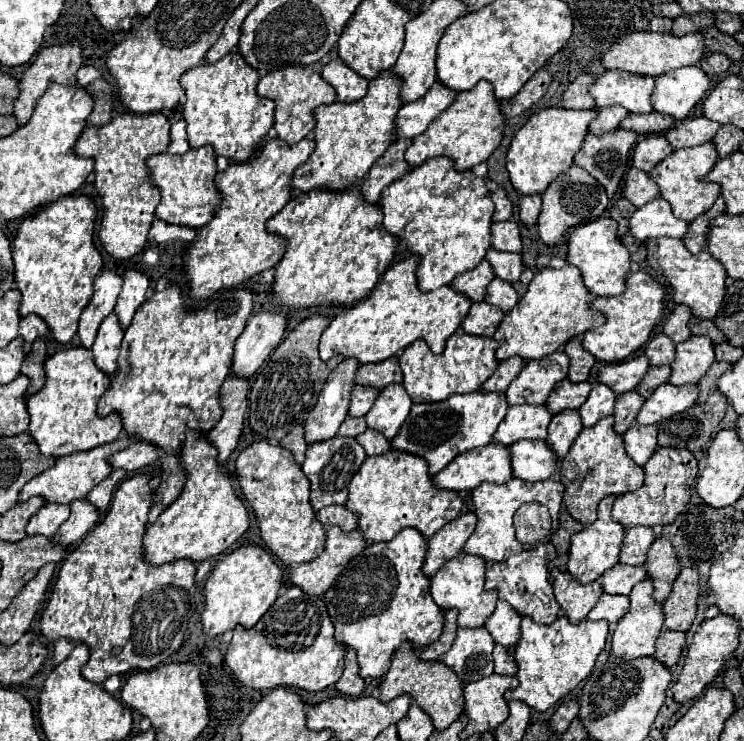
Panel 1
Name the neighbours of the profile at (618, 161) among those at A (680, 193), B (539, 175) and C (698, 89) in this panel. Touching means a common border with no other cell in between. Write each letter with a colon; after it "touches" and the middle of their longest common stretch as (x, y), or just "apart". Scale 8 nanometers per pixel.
A: apart
B: touches (580, 148)
C: apart

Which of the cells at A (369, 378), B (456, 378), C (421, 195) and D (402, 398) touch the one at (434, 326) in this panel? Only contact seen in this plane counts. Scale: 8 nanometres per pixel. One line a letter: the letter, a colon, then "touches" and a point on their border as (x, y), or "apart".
A: touches (380, 360)
B: touches (427, 344)
C: touches (417, 277)
D: apart

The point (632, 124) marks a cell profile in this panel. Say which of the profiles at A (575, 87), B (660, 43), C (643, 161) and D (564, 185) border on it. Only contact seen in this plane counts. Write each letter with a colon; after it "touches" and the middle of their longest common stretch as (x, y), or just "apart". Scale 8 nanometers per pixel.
A: apart
B: apart
C: touches (653, 134)
D: apart

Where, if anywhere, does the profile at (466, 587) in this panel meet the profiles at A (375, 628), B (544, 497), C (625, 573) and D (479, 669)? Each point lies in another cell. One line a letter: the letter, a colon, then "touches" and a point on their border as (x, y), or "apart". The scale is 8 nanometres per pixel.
A: touches (433, 597)
B: touches (475, 555)
C: apart
D: touches (471, 627)

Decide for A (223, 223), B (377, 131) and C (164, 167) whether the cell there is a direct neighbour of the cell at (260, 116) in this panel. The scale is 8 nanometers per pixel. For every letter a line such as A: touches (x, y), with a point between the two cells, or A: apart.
A: touches (251, 157)
B: apart
C: touches (204, 146)

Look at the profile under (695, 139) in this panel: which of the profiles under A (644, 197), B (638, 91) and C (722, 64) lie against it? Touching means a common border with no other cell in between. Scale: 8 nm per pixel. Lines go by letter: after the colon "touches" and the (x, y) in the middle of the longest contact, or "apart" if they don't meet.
A: apart
B: apart
C: apart

